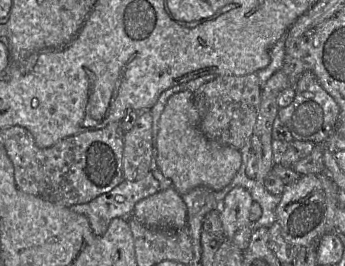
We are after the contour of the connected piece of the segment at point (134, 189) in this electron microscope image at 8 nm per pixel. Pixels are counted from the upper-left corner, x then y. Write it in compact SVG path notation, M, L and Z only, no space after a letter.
M152 170L140 180L124 180L114 189L96 197L94 200L69 208L86 216L92 232L96 236L102 236L114 218L130 218L135 205L139 201L158 191L160 191L160 182L154 177Z

